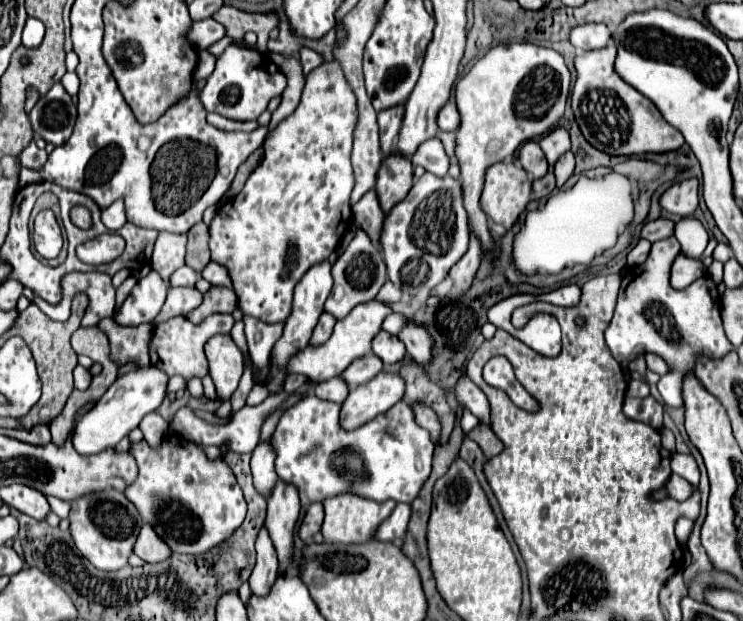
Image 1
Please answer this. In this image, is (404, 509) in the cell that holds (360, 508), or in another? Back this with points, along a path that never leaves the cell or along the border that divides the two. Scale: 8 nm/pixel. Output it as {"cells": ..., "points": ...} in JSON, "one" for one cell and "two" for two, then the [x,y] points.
{"cells":"two","points":[[373,540],[377,527],[387,520],[387,517],[391,515],[393,509],[397,506],[397,503]]}

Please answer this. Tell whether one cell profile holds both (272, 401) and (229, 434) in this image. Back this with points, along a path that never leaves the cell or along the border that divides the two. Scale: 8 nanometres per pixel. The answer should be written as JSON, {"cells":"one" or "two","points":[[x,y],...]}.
{"cells":"one","points":[[233,429]]}

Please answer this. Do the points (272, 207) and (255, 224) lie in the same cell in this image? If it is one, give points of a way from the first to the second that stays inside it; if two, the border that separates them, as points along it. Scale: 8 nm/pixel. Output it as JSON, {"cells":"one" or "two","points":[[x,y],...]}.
{"cells":"one","points":[[268,221]]}

